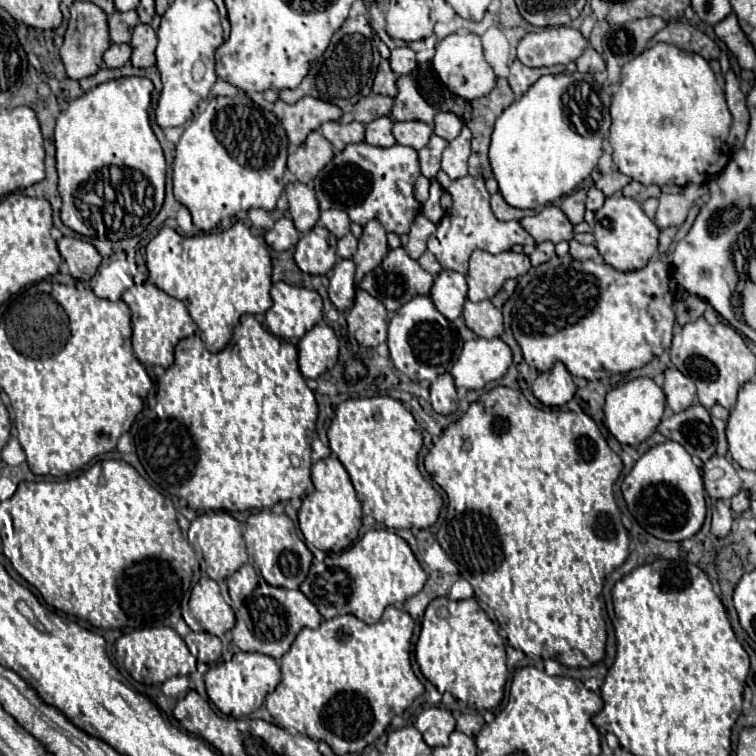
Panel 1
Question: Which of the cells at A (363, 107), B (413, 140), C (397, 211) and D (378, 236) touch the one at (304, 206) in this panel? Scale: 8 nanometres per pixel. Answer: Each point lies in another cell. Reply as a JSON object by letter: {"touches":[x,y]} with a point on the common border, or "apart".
{"A":"apart","B":"apart","C":{"touches":[316,197]},"D":"apart"}

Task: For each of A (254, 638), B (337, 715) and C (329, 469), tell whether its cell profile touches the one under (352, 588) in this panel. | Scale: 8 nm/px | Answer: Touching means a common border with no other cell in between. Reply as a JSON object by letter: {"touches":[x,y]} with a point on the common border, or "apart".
{"A":{"touches":[311,602]},"B":{"touches":[359,618]},"C":{"touches":[346,547]}}

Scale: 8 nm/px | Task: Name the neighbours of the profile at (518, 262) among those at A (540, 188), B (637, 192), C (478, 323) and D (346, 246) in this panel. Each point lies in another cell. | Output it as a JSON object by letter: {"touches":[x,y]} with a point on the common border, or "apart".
{"A":"apart","B":"apart","C":{"touches":[478,302]},"D":"apart"}

